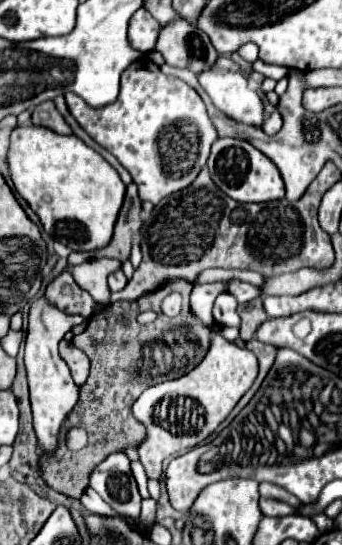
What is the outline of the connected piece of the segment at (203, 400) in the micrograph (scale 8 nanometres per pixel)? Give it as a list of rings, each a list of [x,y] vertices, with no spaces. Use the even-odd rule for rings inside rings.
[[[213,332],[211,348],[195,370],[191,370],[179,380],[161,382],[147,388],[147,392],[143,392],[139,400],[133,404],[137,420],[141,420],[147,426],[147,440],[139,446],[141,464],[145,466],[147,476],[161,478],[161,466],[165,458],[195,448],[207,436],[211,436],[213,430],[231,414],[241,396],[253,386],[257,372],[257,358],[251,350],[225,340],[219,332]],[[165,400],[167,410],[159,412],[155,418],[155,408],[159,408]]]

